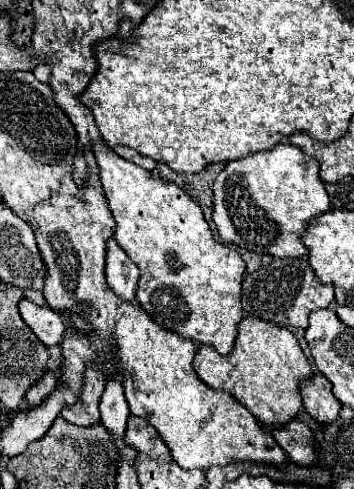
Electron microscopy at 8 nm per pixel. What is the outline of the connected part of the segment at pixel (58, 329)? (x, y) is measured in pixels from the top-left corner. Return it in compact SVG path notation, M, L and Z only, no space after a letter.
M22 299L18 309L20 309L22 319L32 327L32 331L36 333L36 337L44 345L52 347L62 341L66 325L64 325L64 319L56 311L46 309L46 307L38 307L28 299Z

